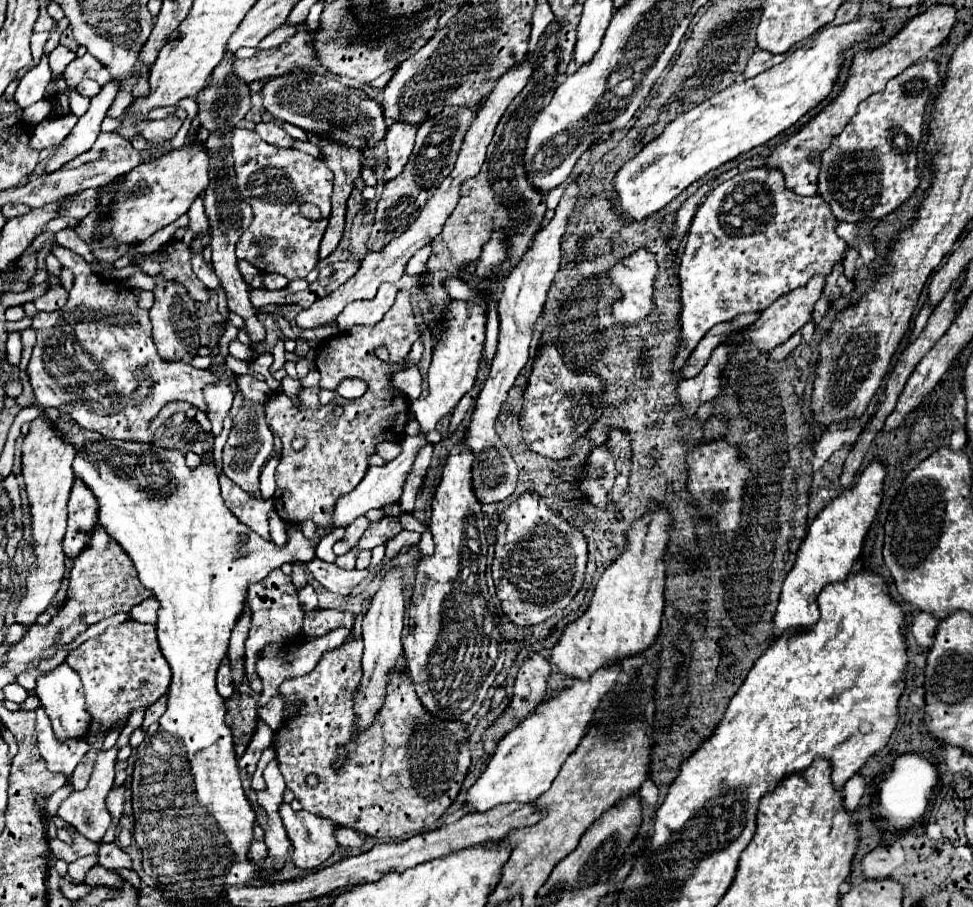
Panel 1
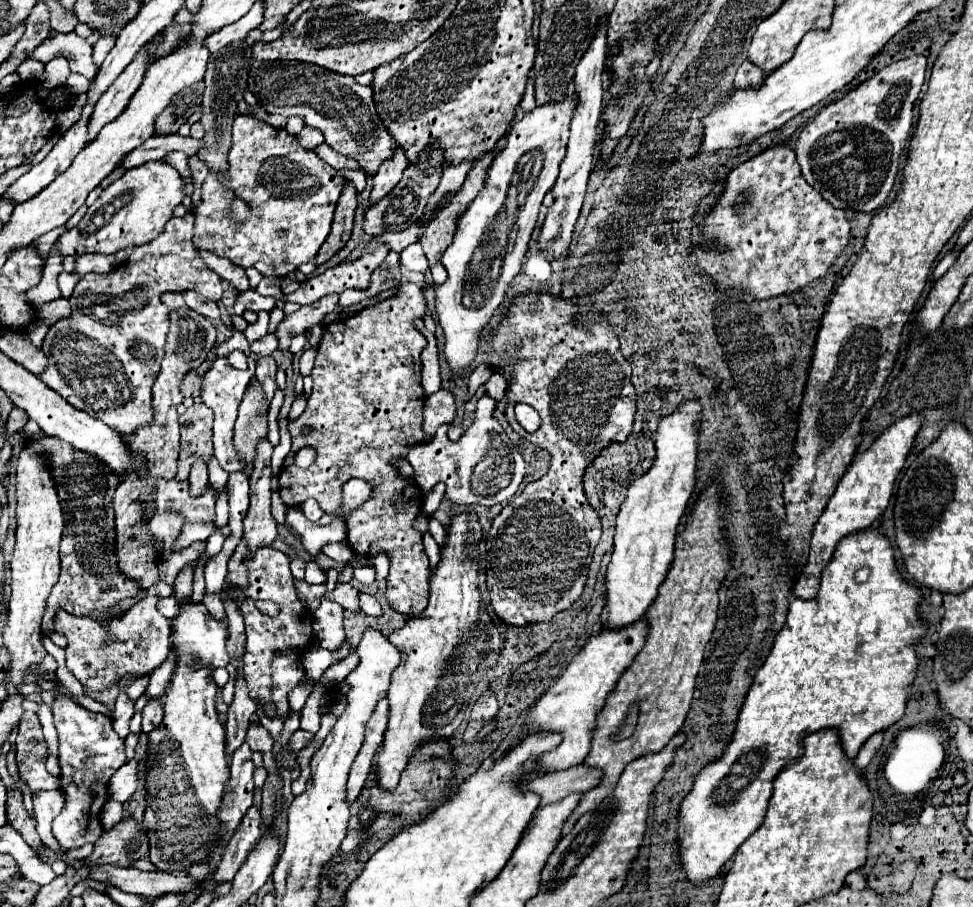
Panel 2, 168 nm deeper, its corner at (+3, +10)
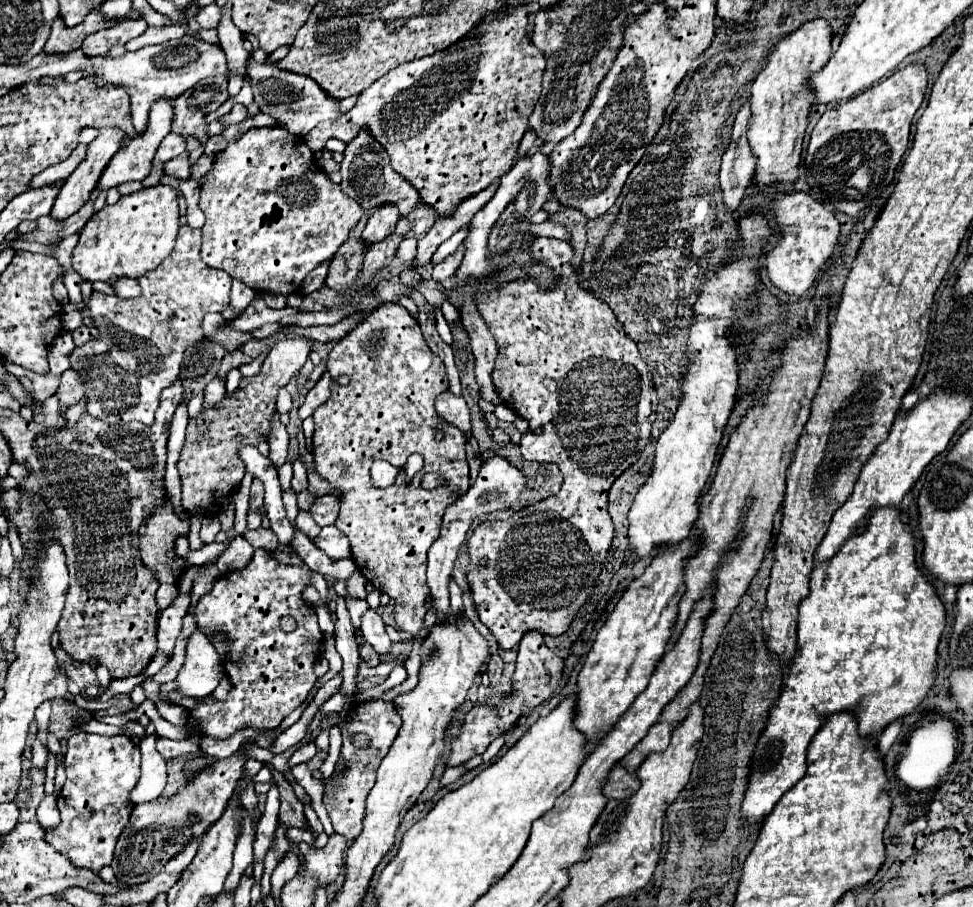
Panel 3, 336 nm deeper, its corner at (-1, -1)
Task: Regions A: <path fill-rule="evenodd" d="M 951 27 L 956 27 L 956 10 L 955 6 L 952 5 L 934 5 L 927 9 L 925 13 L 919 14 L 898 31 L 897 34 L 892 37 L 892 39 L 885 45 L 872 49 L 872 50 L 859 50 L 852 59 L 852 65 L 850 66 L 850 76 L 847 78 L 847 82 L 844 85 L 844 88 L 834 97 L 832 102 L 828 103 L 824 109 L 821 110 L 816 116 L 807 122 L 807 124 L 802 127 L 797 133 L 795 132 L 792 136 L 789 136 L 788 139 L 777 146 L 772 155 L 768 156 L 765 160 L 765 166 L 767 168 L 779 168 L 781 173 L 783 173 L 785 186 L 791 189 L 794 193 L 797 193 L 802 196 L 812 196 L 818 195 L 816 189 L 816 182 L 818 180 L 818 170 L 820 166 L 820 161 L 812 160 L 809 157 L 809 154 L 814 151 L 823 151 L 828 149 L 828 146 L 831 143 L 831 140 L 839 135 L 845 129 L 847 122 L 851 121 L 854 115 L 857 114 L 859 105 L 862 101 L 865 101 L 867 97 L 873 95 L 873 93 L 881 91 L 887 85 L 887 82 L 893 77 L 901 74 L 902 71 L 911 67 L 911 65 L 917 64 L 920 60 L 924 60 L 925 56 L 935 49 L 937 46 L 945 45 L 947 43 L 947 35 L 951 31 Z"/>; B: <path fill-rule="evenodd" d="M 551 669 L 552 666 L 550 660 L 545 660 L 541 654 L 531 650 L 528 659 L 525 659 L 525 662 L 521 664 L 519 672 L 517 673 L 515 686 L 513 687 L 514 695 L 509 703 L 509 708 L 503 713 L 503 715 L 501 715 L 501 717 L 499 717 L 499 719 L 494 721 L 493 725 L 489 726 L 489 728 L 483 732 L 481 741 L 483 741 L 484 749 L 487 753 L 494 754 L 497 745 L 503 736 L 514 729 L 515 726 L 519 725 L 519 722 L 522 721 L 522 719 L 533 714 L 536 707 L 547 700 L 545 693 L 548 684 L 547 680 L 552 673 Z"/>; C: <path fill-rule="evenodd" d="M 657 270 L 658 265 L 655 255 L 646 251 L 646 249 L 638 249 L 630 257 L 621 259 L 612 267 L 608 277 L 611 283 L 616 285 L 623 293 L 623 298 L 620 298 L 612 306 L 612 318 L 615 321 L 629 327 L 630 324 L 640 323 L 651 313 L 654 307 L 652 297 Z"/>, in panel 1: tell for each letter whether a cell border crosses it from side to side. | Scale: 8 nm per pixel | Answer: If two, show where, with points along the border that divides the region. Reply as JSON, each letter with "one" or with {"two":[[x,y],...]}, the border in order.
{"A":"one","B":"one","C":"one"}

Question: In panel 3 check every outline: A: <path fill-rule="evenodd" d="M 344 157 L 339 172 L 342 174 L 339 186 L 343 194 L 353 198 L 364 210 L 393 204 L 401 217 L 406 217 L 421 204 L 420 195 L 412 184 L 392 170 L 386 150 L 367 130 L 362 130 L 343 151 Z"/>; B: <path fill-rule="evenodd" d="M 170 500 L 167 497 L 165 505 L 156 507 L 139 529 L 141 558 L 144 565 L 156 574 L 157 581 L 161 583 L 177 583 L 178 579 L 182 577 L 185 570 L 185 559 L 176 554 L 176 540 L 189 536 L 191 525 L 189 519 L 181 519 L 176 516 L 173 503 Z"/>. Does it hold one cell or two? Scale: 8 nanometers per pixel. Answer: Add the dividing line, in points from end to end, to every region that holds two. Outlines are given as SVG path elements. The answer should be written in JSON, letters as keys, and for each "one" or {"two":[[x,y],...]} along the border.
{"A":"one","B":"one"}

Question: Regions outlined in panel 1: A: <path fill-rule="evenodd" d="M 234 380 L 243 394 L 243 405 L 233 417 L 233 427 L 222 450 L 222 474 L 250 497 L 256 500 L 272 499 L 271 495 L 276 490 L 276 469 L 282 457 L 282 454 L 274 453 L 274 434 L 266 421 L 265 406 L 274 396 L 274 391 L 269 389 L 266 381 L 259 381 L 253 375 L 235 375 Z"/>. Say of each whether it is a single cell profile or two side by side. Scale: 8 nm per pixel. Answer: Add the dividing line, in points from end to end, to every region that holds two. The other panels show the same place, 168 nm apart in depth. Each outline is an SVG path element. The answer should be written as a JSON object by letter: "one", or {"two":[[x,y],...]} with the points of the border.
{"A":{"two":[[274,454],[259,470],[259,489],[264,498]]}}

